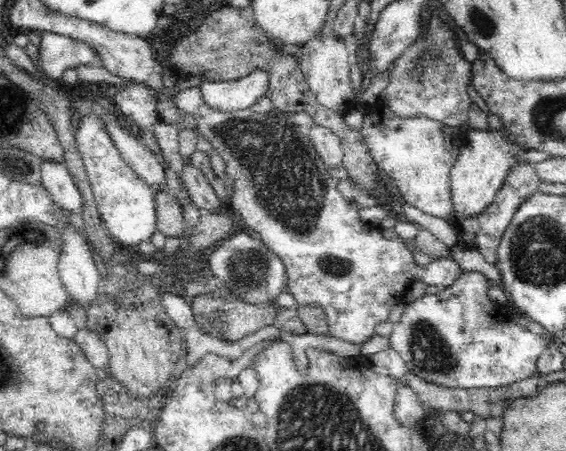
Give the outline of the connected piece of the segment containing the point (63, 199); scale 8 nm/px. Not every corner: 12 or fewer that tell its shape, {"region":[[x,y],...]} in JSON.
{"region":[[44,161],[41,184],[64,210],[82,197],[64,162]]}

